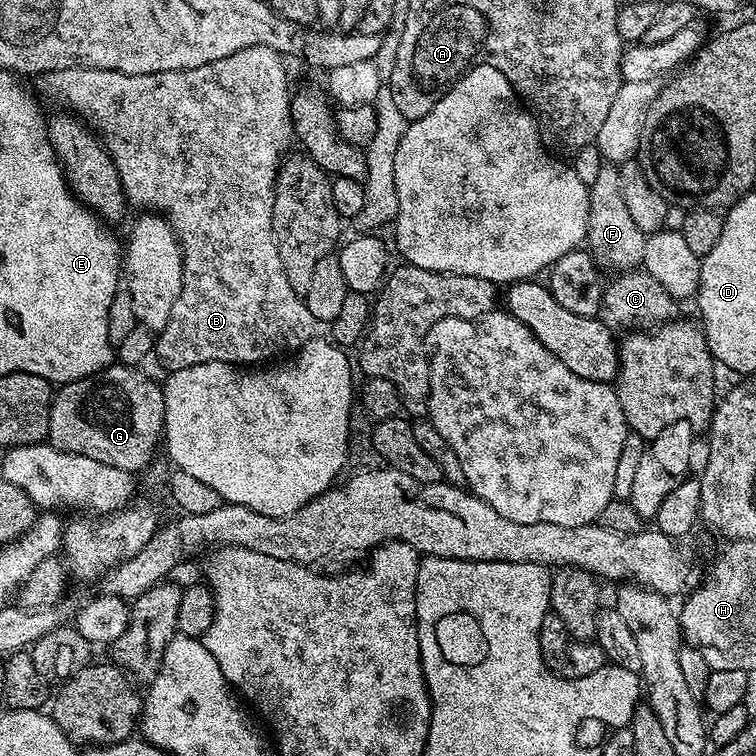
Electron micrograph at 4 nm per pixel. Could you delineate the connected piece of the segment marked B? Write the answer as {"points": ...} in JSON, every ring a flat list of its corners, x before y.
{"points":[[250,46,194,70,122,74,67,68,39,77,40,88,50,99,79,116,100,137,118,166,129,205,163,216,178,238,184,255,184,285,154,349,165,369,177,372,202,362,260,366,295,352,317,335,318,321,304,305,304,297,294,294,282,270,272,229,276,174,289,151,288,143,294,140,292,92,284,64,285,57,270,46]]}

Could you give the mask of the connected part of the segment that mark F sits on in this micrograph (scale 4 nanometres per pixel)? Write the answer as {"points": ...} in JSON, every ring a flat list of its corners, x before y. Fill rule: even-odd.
{"points":[[604,162,594,184,588,186,588,201,590,214,588,215,587,251,601,269,613,268,613,273,619,274,635,269,644,258,644,241,646,233,638,230,632,221,626,202,622,198,622,178,620,169,615,164]]}

